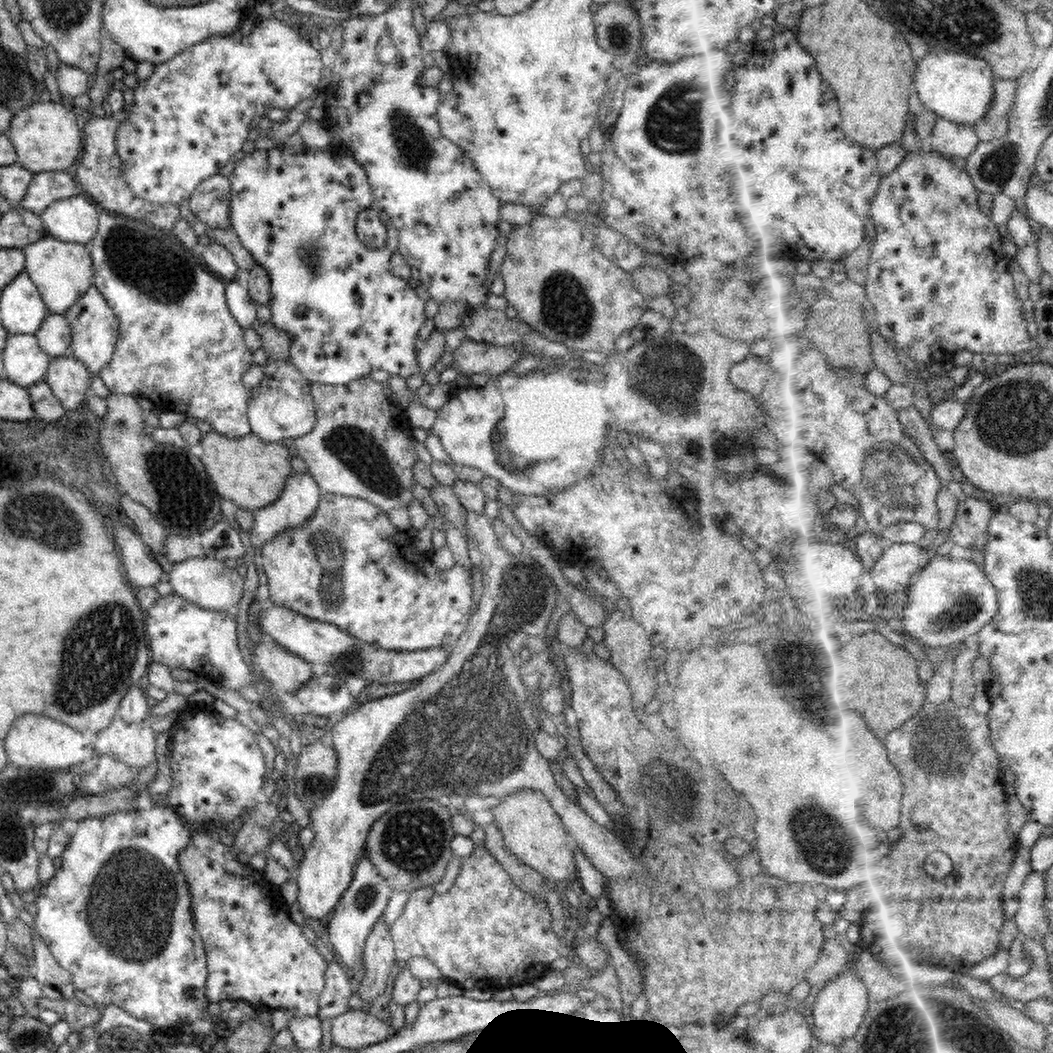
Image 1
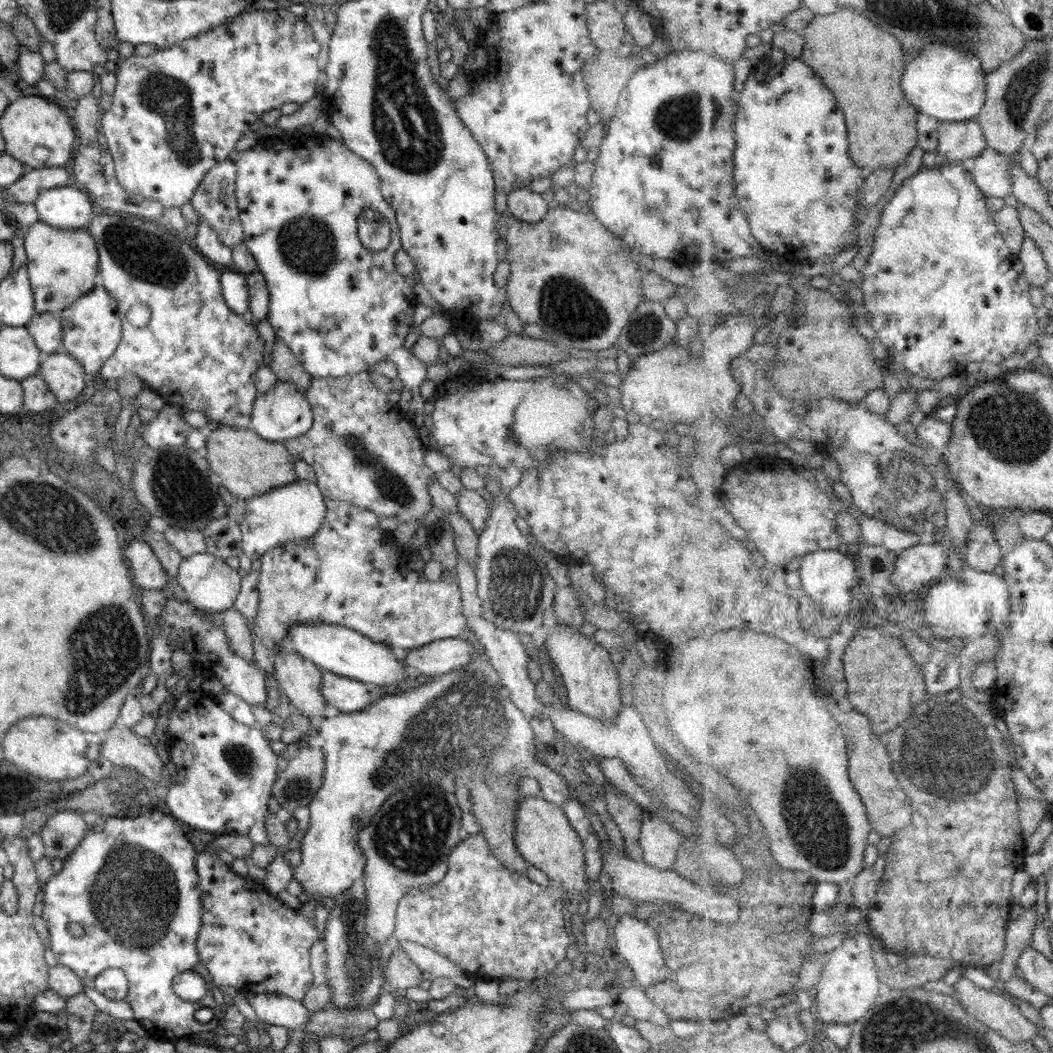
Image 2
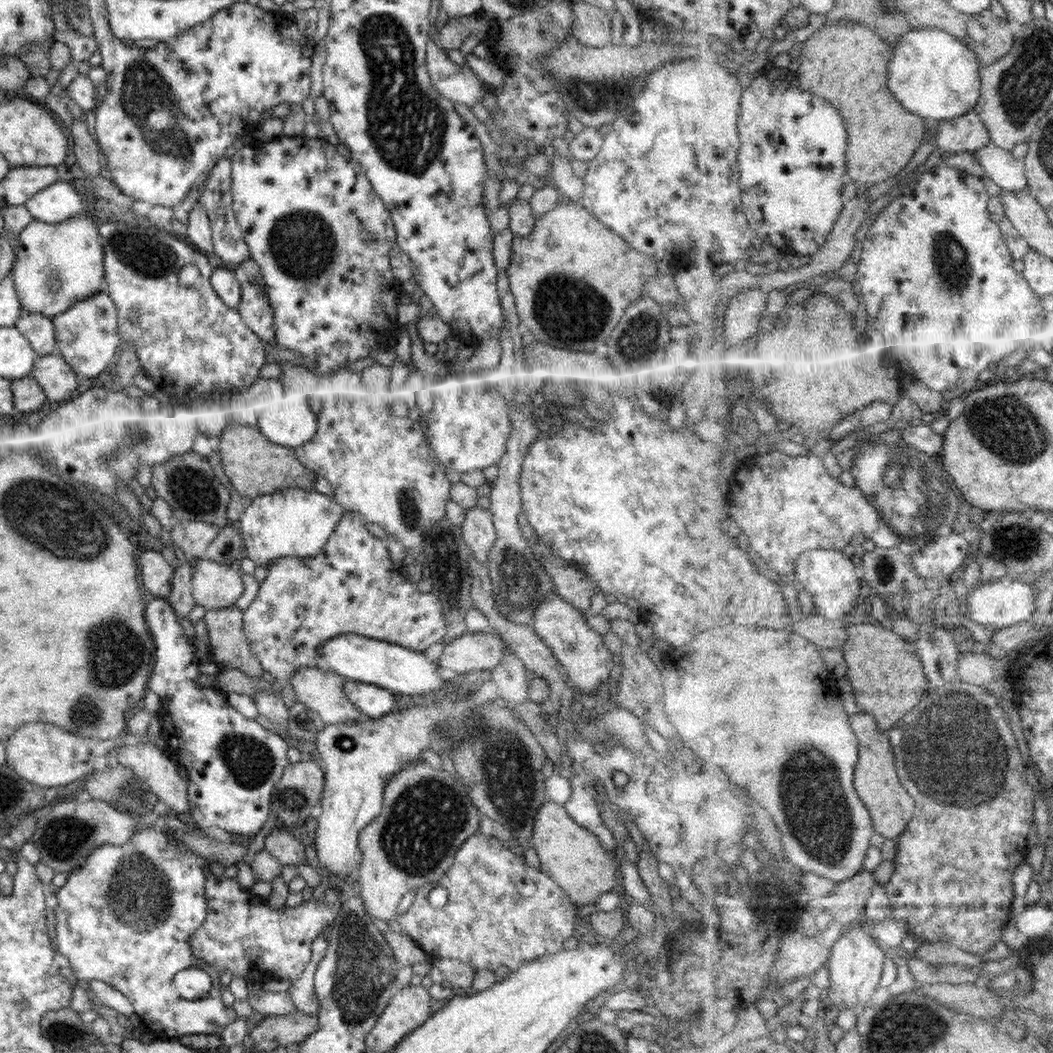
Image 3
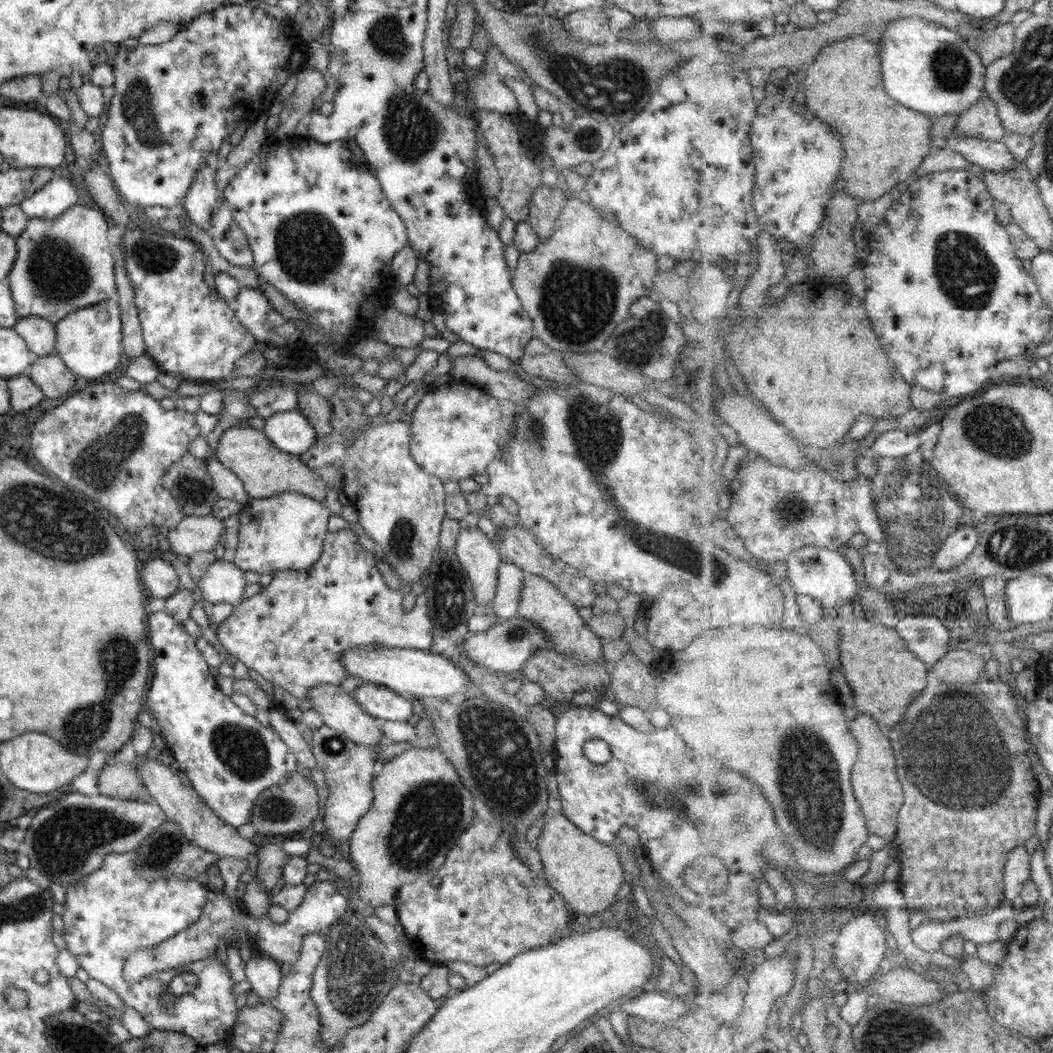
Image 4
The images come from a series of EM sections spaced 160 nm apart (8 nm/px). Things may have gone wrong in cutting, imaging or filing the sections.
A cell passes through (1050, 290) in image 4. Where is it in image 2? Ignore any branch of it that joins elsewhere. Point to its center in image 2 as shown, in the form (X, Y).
(1035, 265)

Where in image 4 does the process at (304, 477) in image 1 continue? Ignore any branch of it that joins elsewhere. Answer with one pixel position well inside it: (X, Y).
(284, 531)

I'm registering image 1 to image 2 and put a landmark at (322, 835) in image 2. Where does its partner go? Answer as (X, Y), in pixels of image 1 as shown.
(323, 840)

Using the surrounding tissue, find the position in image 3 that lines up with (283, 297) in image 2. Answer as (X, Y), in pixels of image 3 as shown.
(279, 297)

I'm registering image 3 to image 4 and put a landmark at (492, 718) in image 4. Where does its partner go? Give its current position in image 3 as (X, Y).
(496, 718)

